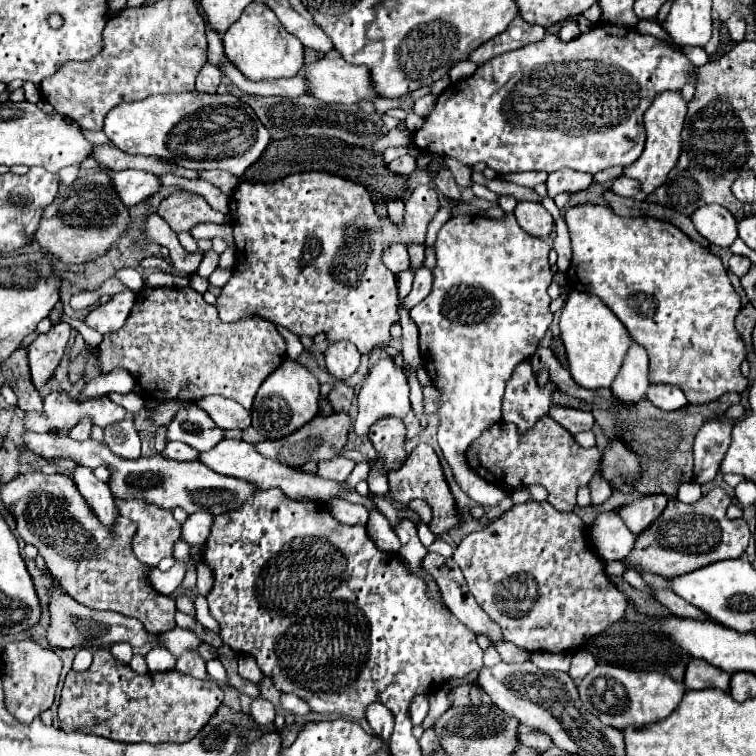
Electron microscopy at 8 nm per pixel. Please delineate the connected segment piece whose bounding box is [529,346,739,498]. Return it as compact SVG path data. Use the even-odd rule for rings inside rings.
M539 346L535 350L535 354L529 358L529 362L531 362L531 368L535 374L539 374L543 368L547 368L549 382L553 382L561 392L581 398L587 404L591 404L595 422L603 428L603 432L609 438L621 436L629 442L631 450L641 454L641 464L645 466L645 474L641 476L641 480L635 486L637 486L637 492L643 496L665 494L667 498L675 498L677 488L683 482L693 480L693 438L695 438L699 426L707 420L713 420L715 414L717 414L717 418L721 418L725 414L725 410L729 408L729 404L739 402L739 394L729 392L729 394L723 394L721 398L717 398L715 402L705 402L701 406L689 404L689 406L685 406L681 410L673 410L673 412L663 412L657 406L653 406L649 400L641 400L639 404L625 406L613 398L611 390L587 390L583 386L577 386L577 382L573 382L573 378L569 374L569 370L557 362L551 348Z

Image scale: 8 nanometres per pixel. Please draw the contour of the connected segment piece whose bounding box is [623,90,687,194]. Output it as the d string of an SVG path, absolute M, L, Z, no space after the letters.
M661 92L655 96L651 106L645 112L645 130L647 130L647 142L641 158L627 166L623 170L625 176L637 178L643 186L645 194L651 194L655 188L659 188L665 182L665 174L677 164L679 154L681 154L681 130L685 124L685 114L687 114L687 102L681 96L681 92Z

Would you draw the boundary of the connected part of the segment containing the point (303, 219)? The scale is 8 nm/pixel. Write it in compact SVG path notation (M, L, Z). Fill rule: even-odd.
M299 172L299 174L289 174L283 180L271 182L271 184L251 184L251 182L243 182L237 186L237 190L231 196L231 220L233 220L233 236L235 236L235 248L237 248L237 264L233 268L233 276L229 278L229 282L221 288L221 296L217 298L217 310L219 310L219 318L223 322L237 322L243 316L259 316L263 320L269 320L273 324L279 324L283 328L287 328L289 332L297 334L297 336L317 336L317 334L327 334L327 342L341 342L341 340L349 340L357 346L357 350L361 354L369 354L373 348L385 344L389 340L389 328L393 322L399 320L399 312L397 312L397 304L399 304L399 296L397 296L397 282L391 270L385 268L385 264L381 262L381 250L385 250L385 246L389 246L389 242L401 242L401 244L411 244L411 242L425 242L425 232L427 232L427 224L431 222L431 218L435 216L435 212L439 210L439 198L437 192L431 186L419 186L415 188L415 192L411 194L411 198L405 204L405 220L399 226L393 226L391 220L381 220L377 218L375 210L373 210L373 200L369 196L369 192L365 190L365 186L351 182L347 178L335 176L335 174L327 174L327 172Z

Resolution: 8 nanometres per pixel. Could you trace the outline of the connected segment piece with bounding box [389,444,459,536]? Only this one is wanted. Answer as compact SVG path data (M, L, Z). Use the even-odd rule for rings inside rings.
M419 444L411 454L409 458L405 460L405 464L395 470L393 474L389 474L389 494L395 502L399 504L407 504L415 498L425 498L425 502L433 508L433 522L429 524L431 532L435 536L447 532L449 528L457 526L457 512L455 512L455 502L453 502L453 494L443 478L443 470L441 470L441 464L439 464L439 458L435 454L435 450L429 446L429 444Z

